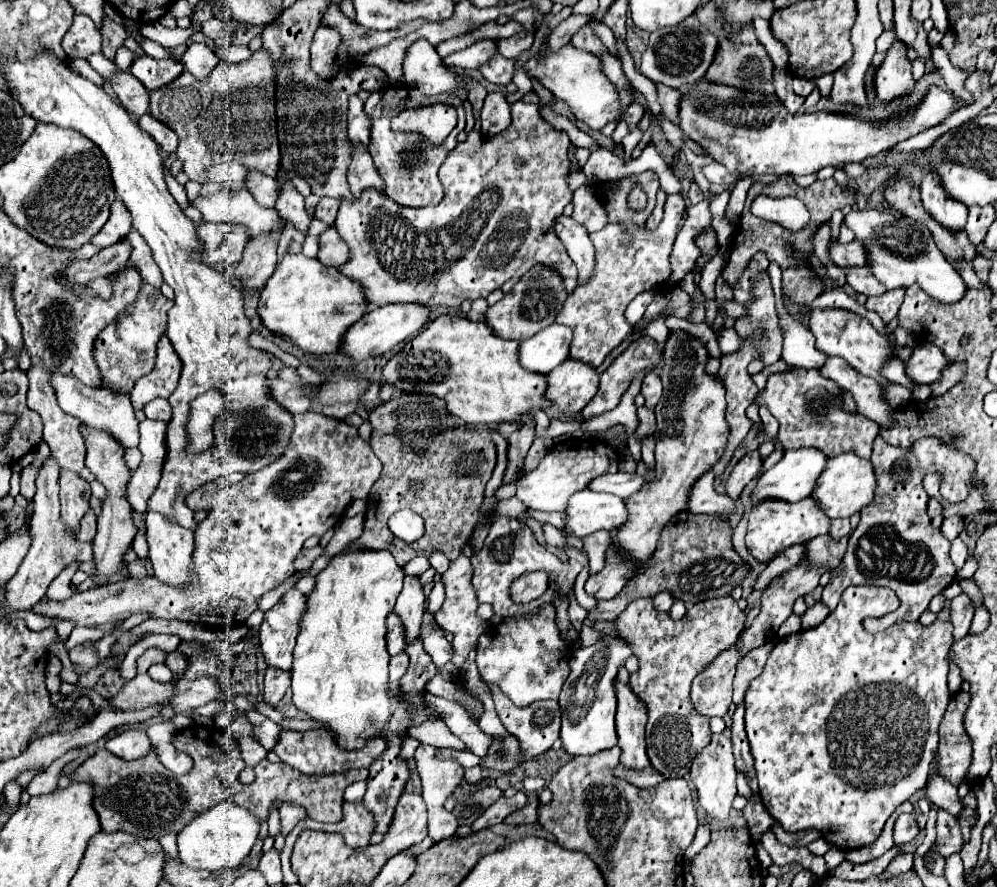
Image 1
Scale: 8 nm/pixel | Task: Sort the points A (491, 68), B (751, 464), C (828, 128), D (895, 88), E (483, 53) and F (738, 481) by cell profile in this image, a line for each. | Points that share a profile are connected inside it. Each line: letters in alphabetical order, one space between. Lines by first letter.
A
B F
C
D
E

